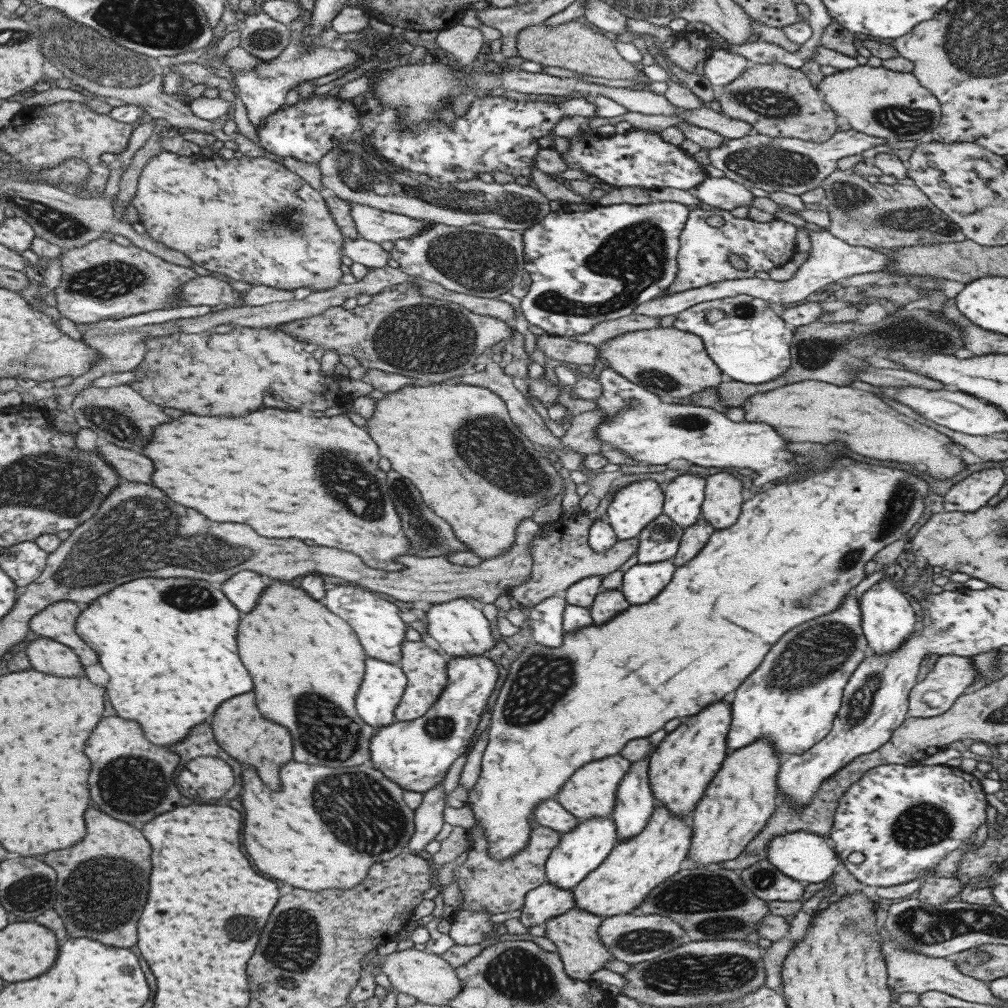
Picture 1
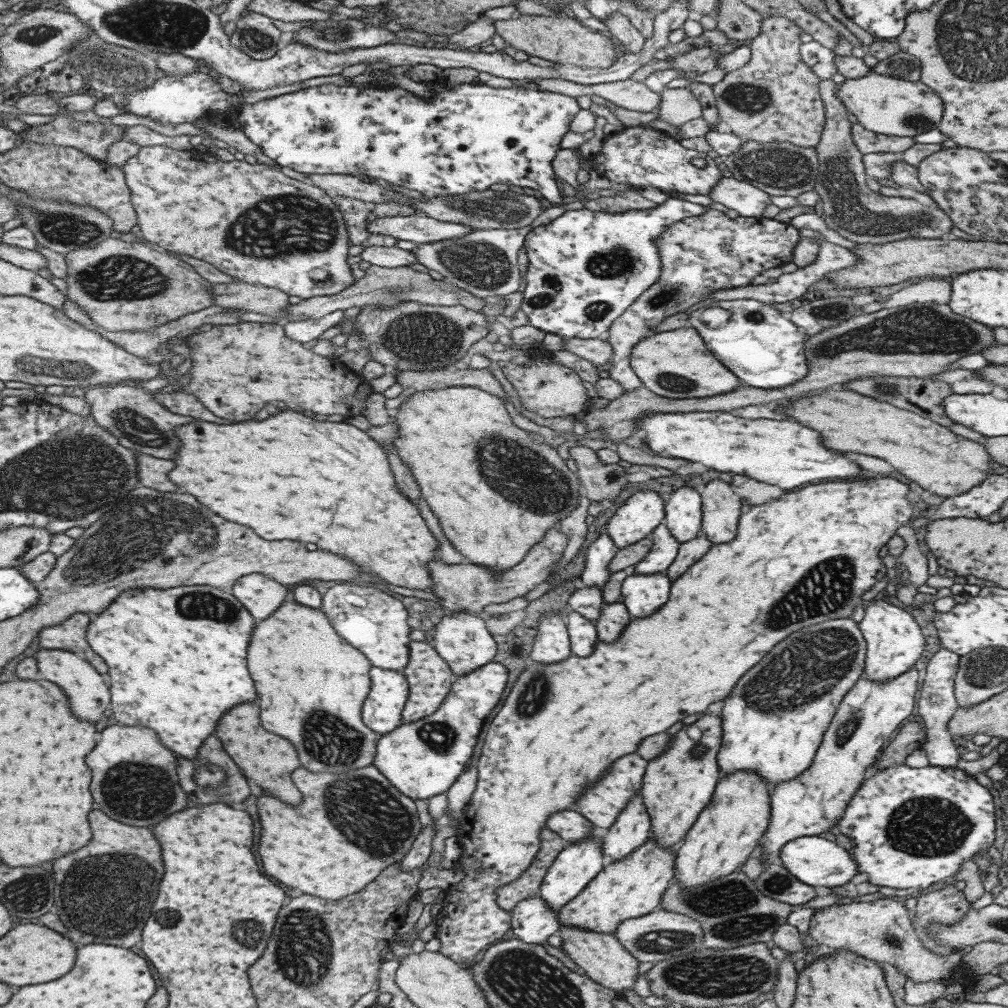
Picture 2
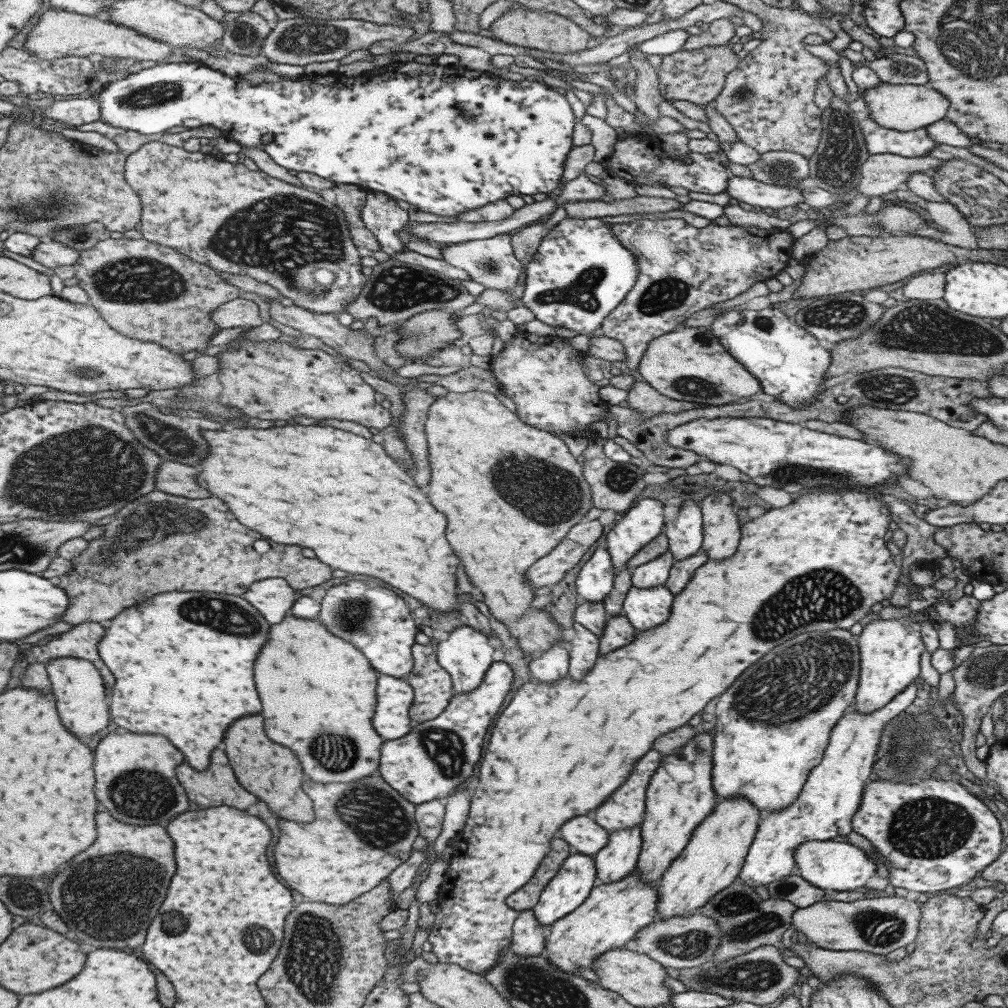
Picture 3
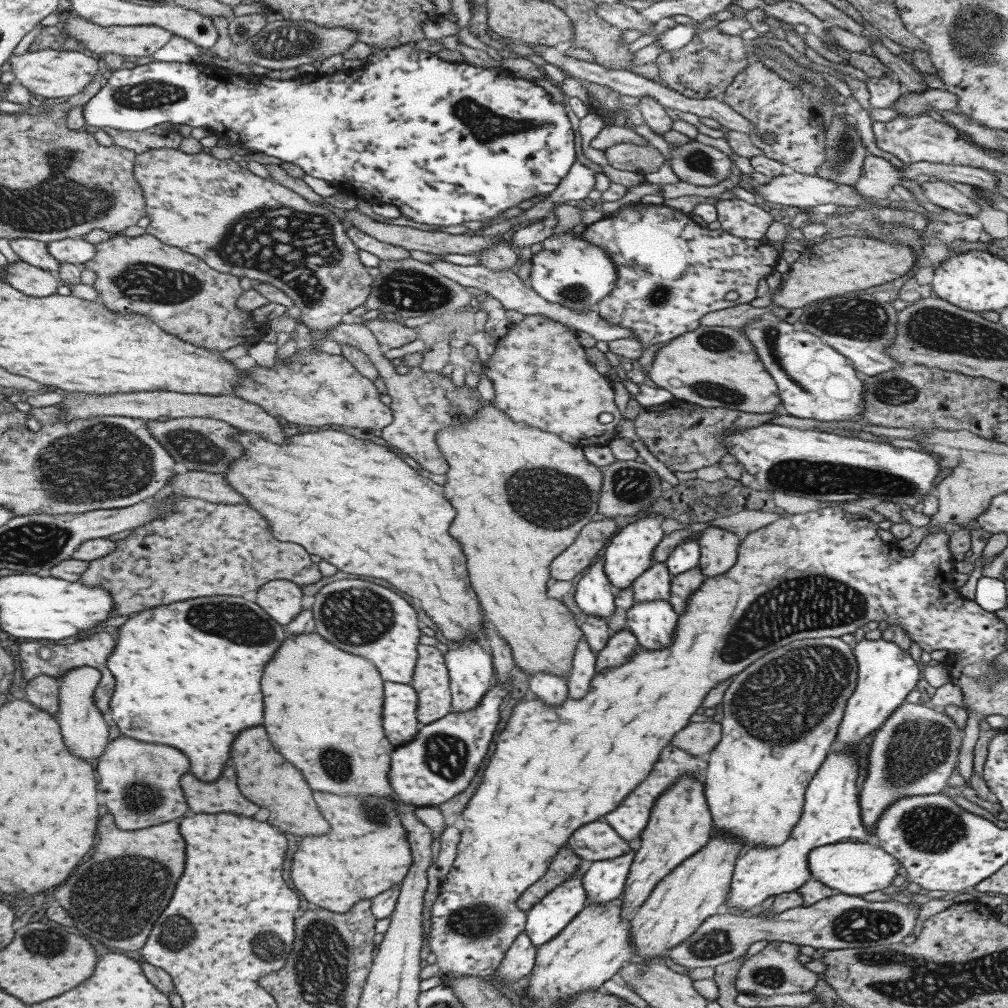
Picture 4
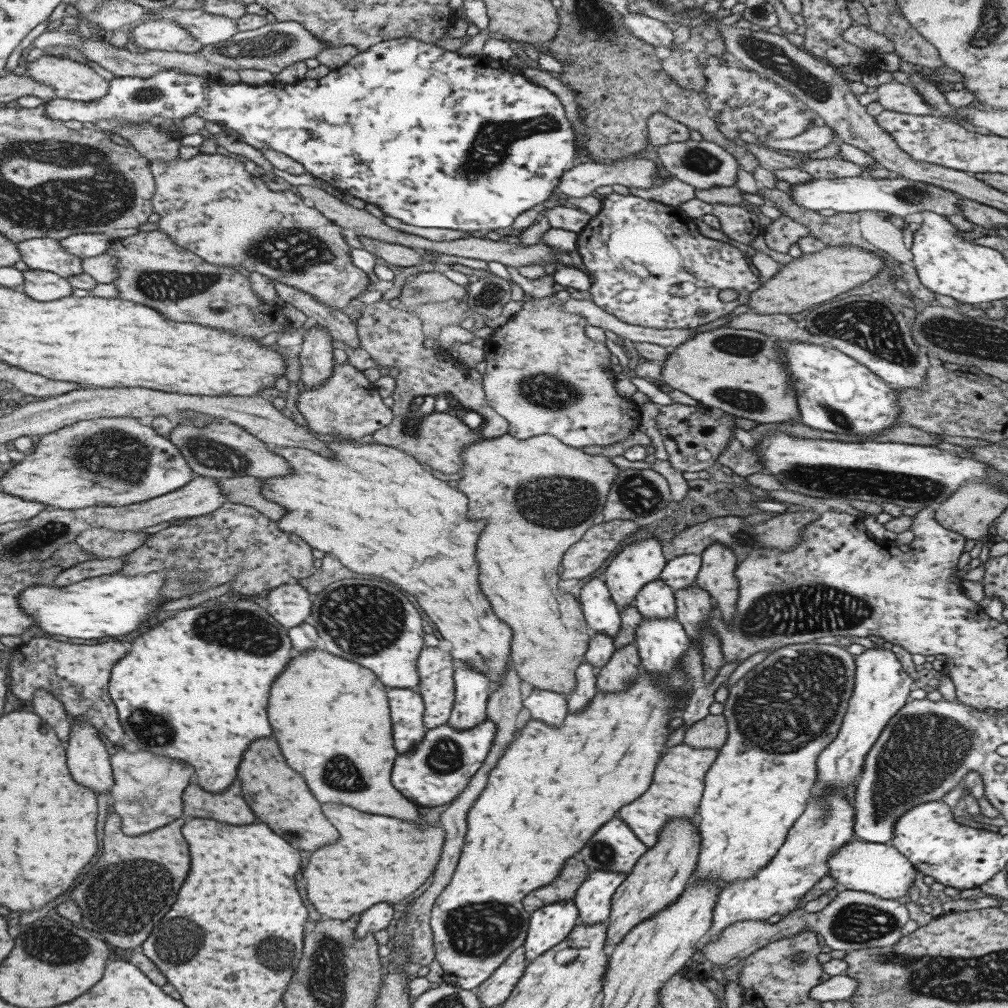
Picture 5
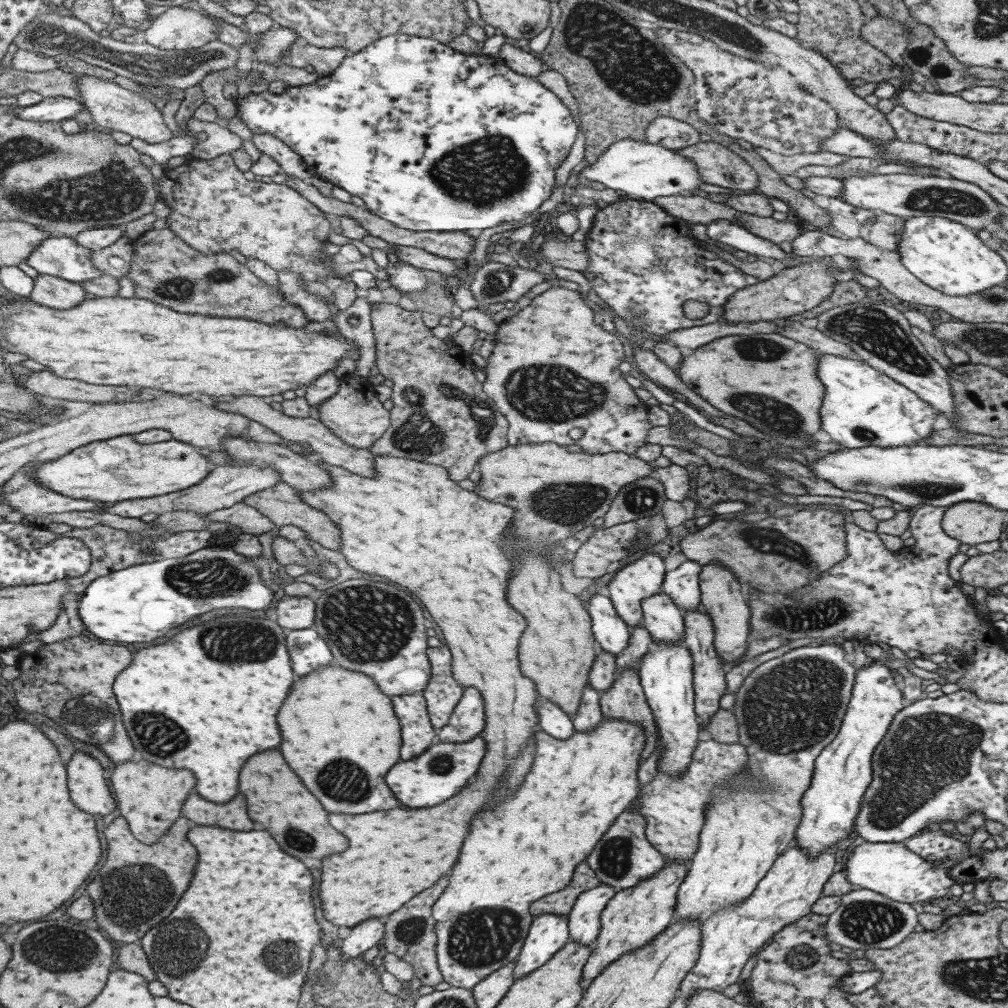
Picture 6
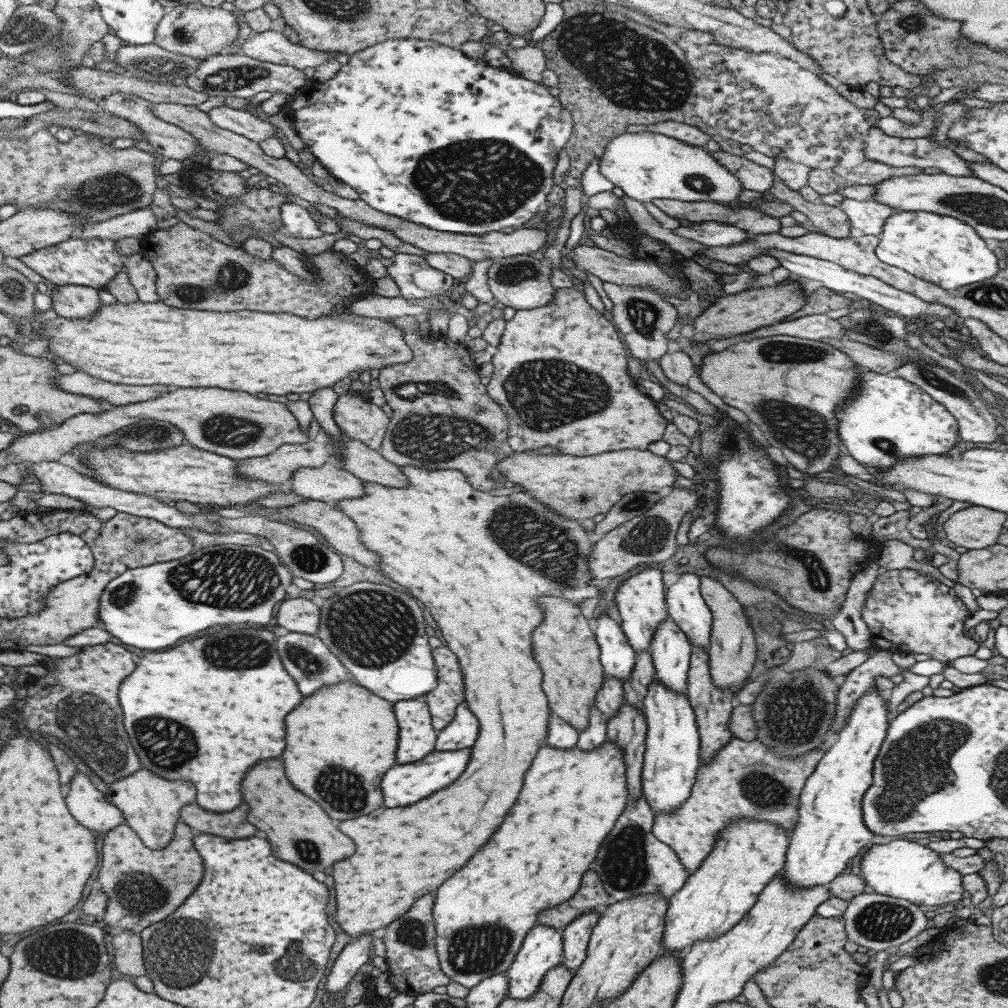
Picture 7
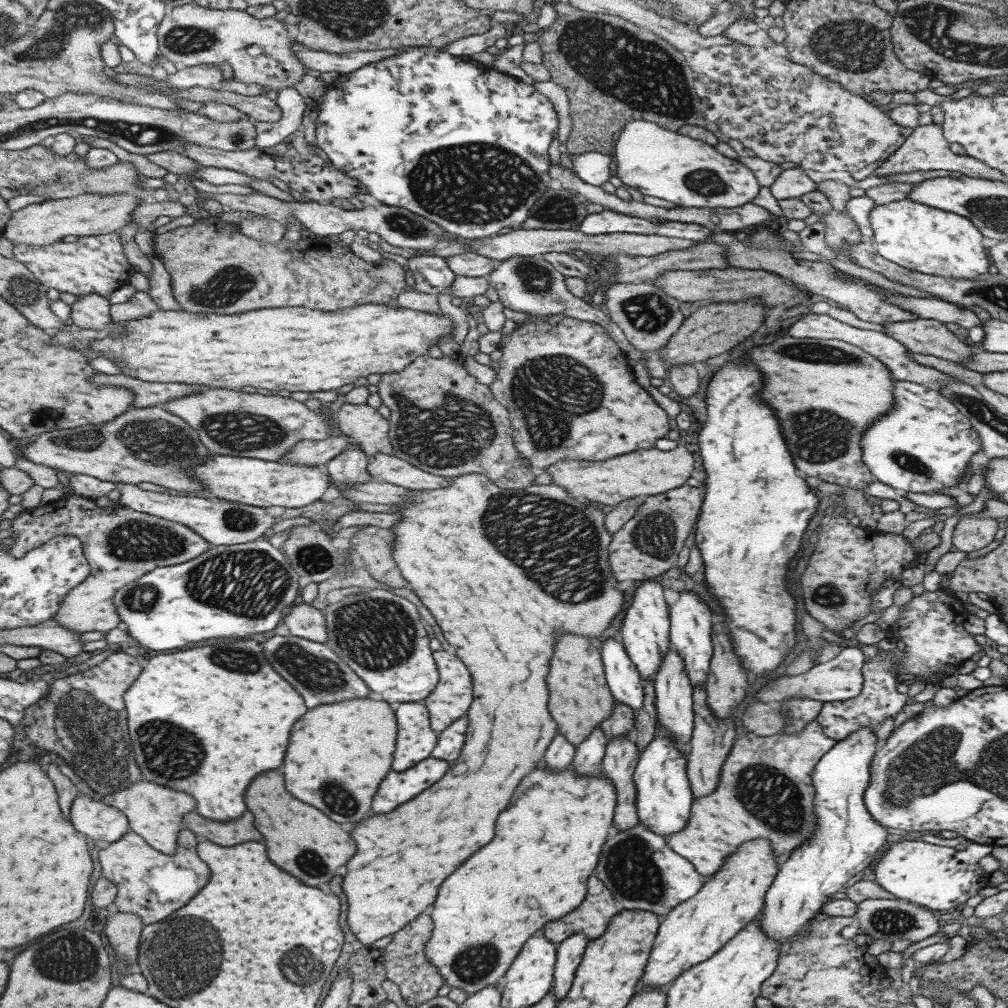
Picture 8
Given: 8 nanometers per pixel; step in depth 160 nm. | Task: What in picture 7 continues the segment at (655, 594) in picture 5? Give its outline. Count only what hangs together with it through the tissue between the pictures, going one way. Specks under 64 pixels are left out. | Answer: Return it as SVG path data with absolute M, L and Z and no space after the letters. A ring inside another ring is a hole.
M669 615L654 628L648 651L655 679L670 690L685 693L690 642Z

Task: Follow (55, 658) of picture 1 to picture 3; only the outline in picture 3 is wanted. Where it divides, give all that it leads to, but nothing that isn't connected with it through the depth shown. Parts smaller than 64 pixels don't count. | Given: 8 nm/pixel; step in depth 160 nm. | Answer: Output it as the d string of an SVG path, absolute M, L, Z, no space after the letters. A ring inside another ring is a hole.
M81 657L56 658L46 665L47 672L52 680L53 693L57 699L57 706L61 714L61 720L65 726L85 738L93 738L97 732L105 730L111 722L112 713L107 698L111 698L107 692L104 676L94 662Z

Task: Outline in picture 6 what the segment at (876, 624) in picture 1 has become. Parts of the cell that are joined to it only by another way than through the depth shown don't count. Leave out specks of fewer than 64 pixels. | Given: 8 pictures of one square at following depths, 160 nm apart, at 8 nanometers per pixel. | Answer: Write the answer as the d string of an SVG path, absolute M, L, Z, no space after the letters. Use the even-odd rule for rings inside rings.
M875 659L854 673L854 683L850 692L846 711L843 713L840 727L835 739L821 749L815 757L813 772L809 786L801 795L800 805L802 815L798 822L794 838L797 843L810 857L814 857L831 845L849 842L849 835L853 833L854 818L859 810L862 794L865 792L871 775L871 755L877 744L883 739L883 735L891 724L892 718L905 705L901 687L893 681L891 671L879 660Z

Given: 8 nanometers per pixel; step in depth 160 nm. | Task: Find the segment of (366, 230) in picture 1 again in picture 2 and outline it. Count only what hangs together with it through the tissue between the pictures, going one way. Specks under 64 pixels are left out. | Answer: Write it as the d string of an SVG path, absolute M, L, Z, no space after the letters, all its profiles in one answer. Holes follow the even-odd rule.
M371 212L366 219L366 228L370 234L384 234L396 240L407 240L417 245L457 238L475 229L415 213L409 216L377 218Z

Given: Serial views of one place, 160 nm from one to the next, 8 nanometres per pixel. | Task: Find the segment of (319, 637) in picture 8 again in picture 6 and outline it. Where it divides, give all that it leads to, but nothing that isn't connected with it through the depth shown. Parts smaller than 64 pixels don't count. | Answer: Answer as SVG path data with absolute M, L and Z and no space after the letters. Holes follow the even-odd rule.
M283 596L275 606L275 622L287 631L310 628L314 619L313 598Z

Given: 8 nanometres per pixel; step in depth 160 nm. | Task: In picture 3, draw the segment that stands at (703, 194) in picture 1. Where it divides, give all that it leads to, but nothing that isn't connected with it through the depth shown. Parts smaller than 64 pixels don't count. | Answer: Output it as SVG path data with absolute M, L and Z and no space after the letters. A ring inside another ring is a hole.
M730 176L727 179L726 193L741 202L748 204L749 208L773 208L788 211L798 202L802 202L800 187L777 186L776 184L763 184L750 177Z

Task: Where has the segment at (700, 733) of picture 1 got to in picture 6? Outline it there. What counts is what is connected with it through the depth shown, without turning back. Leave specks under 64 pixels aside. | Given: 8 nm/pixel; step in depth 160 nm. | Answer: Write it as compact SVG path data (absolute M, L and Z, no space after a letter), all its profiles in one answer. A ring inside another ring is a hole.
M665 859L663 866L651 876L634 884L631 888L617 891L606 902L600 914L600 929L592 945L592 952L581 968L581 986L585 989L601 970L632 950L649 944L675 918L676 892L688 871L687 861Z

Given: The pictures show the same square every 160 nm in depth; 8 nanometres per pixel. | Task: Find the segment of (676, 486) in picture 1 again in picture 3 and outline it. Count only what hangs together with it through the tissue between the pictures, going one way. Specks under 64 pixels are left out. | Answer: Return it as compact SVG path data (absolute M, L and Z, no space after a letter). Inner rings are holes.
M685 500L674 520L664 524L662 534L667 537L668 551L679 560L700 550L702 544L702 514L695 500Z

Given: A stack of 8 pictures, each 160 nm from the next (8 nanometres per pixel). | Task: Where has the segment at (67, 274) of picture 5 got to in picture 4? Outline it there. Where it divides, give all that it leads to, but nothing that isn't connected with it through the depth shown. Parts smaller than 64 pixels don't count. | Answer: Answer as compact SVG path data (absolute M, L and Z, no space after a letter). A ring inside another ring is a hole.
M20 238L13 239L9 243L21 261L51 271L54 274L61 270L62 262L49 252L48 243L45 241Z

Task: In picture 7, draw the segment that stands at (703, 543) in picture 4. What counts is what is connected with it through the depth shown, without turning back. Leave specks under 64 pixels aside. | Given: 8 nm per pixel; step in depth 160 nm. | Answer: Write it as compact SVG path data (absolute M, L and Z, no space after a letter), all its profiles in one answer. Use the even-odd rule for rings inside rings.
M698 577L701 598L712 615L708 636L708 667L713 684L720 689L729 689L731 684L742 682L749 676L755 660L755 641L753 631L747 623L747 617L741 610L742 606L731 593L715 579Z

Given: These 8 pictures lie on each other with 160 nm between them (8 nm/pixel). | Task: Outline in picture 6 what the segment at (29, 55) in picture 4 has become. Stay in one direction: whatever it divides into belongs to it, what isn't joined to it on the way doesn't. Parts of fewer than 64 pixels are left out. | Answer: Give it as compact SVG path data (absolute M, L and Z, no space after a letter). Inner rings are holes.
M83 75L78 80L78 87L89 114L94 115L94 127L104 131L117 130L151 144L173 138L163 123L160 111L151 101L138 93L122 88L112 80L102 80L97 76L89 75Z

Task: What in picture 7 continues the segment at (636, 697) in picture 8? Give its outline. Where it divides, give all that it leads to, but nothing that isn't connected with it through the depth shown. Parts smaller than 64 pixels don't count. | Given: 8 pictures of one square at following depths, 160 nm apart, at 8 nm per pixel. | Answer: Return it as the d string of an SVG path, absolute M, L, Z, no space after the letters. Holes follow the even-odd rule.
M607 614L596 618L594 639L600 652L599 660L605 675L618 678L622 684L630 677L635 652L625 638L620 624Z

